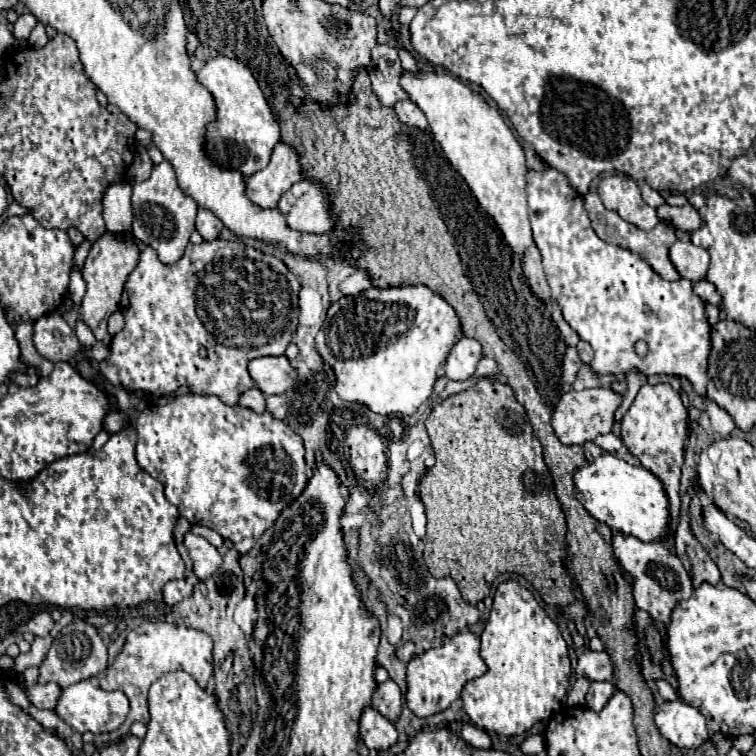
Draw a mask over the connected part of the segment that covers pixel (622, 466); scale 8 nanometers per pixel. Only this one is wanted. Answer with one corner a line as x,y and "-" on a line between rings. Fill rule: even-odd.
604,453
574,473
574,487
576,493
580,493
578,499
584,503
586,511
610,529
638,537
644,543
662,541
668,535
670,503
664,485
656,475
652,475
652,471
634,467
612,453

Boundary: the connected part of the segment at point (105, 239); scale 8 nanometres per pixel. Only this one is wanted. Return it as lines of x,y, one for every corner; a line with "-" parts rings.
104,233
98,241
92,243
92,249
90,249
86,263
84,263
84,269
82,269
82,277
86,281
86,295
80,303
80,319
92,329
94,337
100,343
108,345
112,339
108,333
108,317
118,309
126,277
136,267
138,255
140,255
140,249
138,249
136,239
124,241
120,237

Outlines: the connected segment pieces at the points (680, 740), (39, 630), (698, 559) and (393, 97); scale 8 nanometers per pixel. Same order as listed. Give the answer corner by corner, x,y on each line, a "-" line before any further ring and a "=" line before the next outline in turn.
680,699
660,703
656,707
654,721
660,733
676,747
698,749
710,739
706,717
696,711
696,707
680,703
=
46,611
38,613
36,617
32,617
28,621
28,631
34,633
36,637
46,637
52,631
52,627
54,627
54,621
50,619
50,613
46,613
=
682,497
682,507
680,507
680,517
678,517
678,527
674,533
674,543
676,543
676,555
686,567
686,571
692,577
692,585
700,587
702,583
718,585
720,583
720,571
714,565
714,561
708,557
704,547
698,543
698,539
690,531
690,517
688,517
688,505
690,497
=
376,45
372,49
372,89
388,107
392,107
396,101
408,99
408,93
400,87
400,71
400,57
392,45

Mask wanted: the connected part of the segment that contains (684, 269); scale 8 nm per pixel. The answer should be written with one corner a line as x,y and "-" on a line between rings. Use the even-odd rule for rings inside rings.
678,239
672,247
670,247
670,259
676,267
676,271
690,281
698,281
704,279
706,271
708,271
708,251
702,247
692,245
688,239

